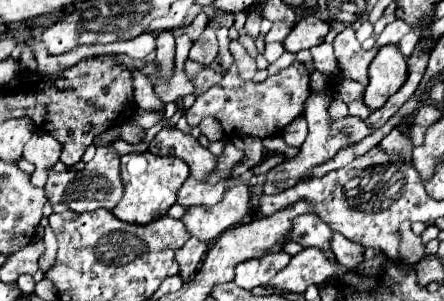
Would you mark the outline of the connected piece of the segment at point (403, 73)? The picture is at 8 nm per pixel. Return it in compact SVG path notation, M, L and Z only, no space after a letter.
M395 44L383 46L369 66L369 84L365 88L365 104L371 110L381 108L407 80L407 58Z

